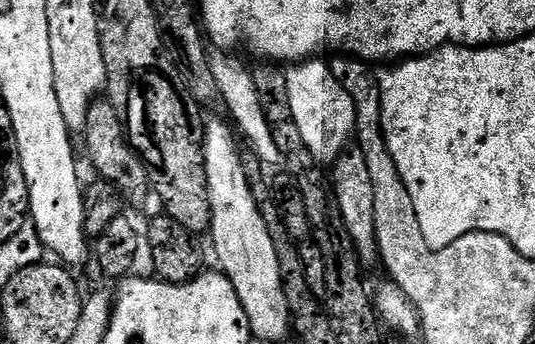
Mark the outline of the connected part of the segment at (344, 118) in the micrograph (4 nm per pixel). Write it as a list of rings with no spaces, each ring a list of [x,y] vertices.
[[[311,58],[295,63],[284,73],[291,118],[304,146],[311,151],[319,166],[335,165],[347,151],[346,143],[356,136],[358,111],[354,108],[354,99],[348,94],[345,84],[341,84],[332,74],[325,59]]]

